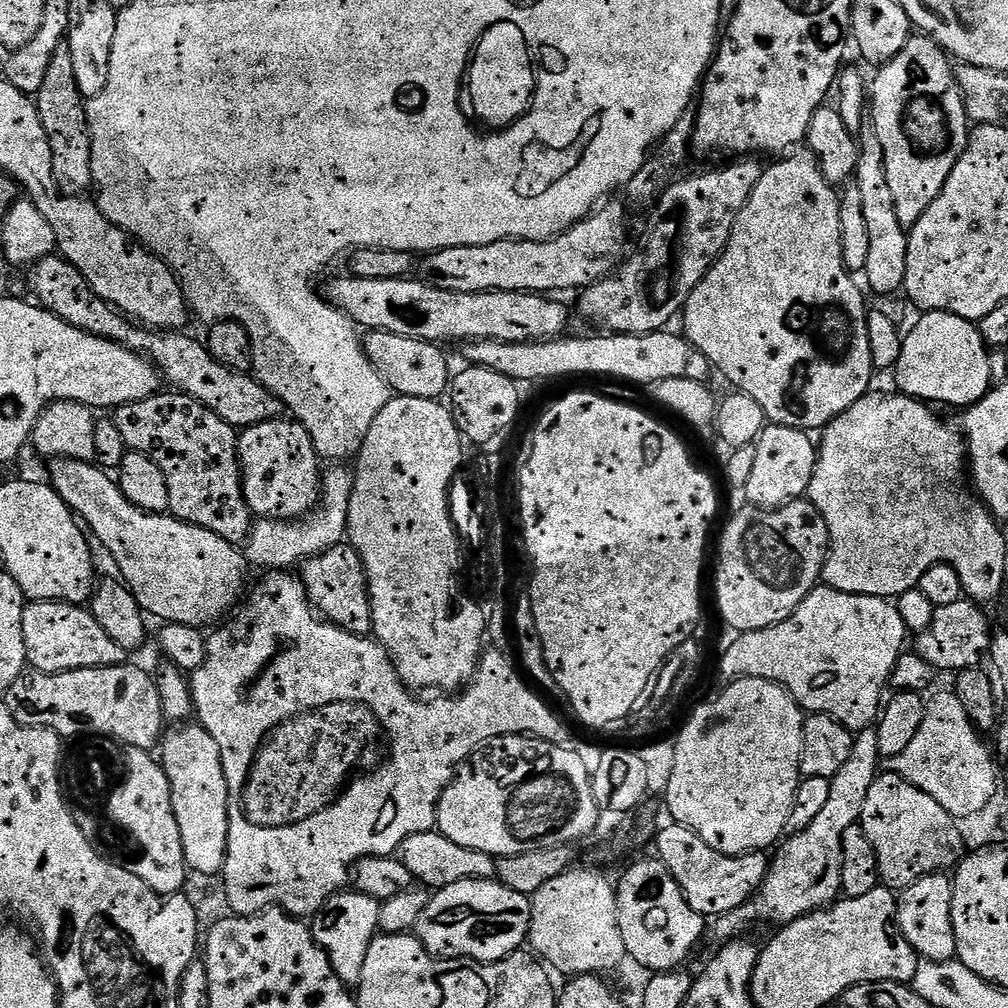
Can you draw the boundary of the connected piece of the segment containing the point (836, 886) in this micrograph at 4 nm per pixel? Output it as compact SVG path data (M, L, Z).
M875 727L866 728L853 739L852 753L850 758L846 758L846 766L842 766L842 770L838 770L838 774L830 780L830 802L826 802L826 807L819 812L818 818L814 818L814 822L810 822L810 826L806 826L806 830L789 835L779 845L779 848L781 847L780 853L777 854L776 860L774 856L774 859L769 863L768 877L764 880L764 885L760 887L759 892L738 910L728 912L724 916L715 917L716 936L720 939L720 942L743 937L745 935L744 927L751 920L758 919L759 916L765 916L770 923L776 924L775 926L783 926L789 924L792 920L797 920L806 914L836 903L842 892L840 887L840 879L842 878L842 834L846 834L846 830L850 830L850 826L860 823L862 806L866 806L866 794L870 794L870 786L874 786L877 775L881 771L881 761L882 757L878 750L878 734Z

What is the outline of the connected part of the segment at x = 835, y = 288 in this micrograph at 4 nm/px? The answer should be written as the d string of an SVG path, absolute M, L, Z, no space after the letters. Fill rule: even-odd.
M796 154L785 155L780 158L785 160L780 160L769 168L767 165L761 171L758 186L754 186L746 206L742 206L734 222L734 230L730 230L730 242L724 247L721 256L716 259L716 265L708 271L702 282L698 282L698 286L683 306L682 332L695 348L702 350L702 354L706 354L709 365L715 371L717 368L733 384L731 387L735 391L746 393L750 398L754 398L754 402L758 402L758 406L762 406L765 421L791 428L823 430L831 420L838 418L838 414L850 410L850 406L854 406L858 398L868 395L873 387L874 369L870 358L870 330L868 329L870 308L869 305L864 305L864 296L856 285L857 277L849 272L842 258L842 222L840 221L840 196L837 189L830 182L826 182L815 155L792 155Z

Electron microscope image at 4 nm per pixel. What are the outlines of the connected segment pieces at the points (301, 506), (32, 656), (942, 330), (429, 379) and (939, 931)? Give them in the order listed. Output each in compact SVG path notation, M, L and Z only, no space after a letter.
M284 419L255 424L243 429L238 436L240 484L244 488L244 503L256 518L303 518L315 509L320 499L322 461L314 450L310 434L295 419Z
M32 602L25 607L22 634L28 664L38 672L73 672L87 668L109 668L125 663L126 653L92 617L87 607L75 604Z
M925 312L919 318L921 320L909 332L907 329L904 336L902 354L894 369L895 387L903 395L932 406L949 404L959 410L971 408L994 384L990 374L990 349L979 327L949 312Z
M369 331L363 337L362 343L366 358L395 395L434 400L443 397L443 392L445 395L449 391L448 360L444 357L440 344L431 344L429 340L418 338L406 338L402 334L374 331Z
M948 874L923 876L921 880L907 885L899 893L896 902L896 920L900 924L906 942L910 942L917 957L934 962L957 959L952 921L952 882L953 877Z

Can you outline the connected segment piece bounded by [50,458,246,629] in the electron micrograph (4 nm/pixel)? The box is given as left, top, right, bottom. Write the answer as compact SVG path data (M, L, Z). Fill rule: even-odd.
M56 458L51 464L52 487L62 498L62 502L66 502L66 506L83 521L87 531L93 537L96 535L101 546L112 555L112 560L120 571L119 579L127 584L134 594L141 613L149 617L157 616L160 622L203 629L204 624L215 625L221 618L227 617L230 610L237 607L245 591L244 568L246 569L245 553L237 545L218 538L218 534L210 530L202 530L198 526L182 522L171 514L153 514L134 507L122 494L119 483L113 477L111 480L108 477L111 475L95 463Z

